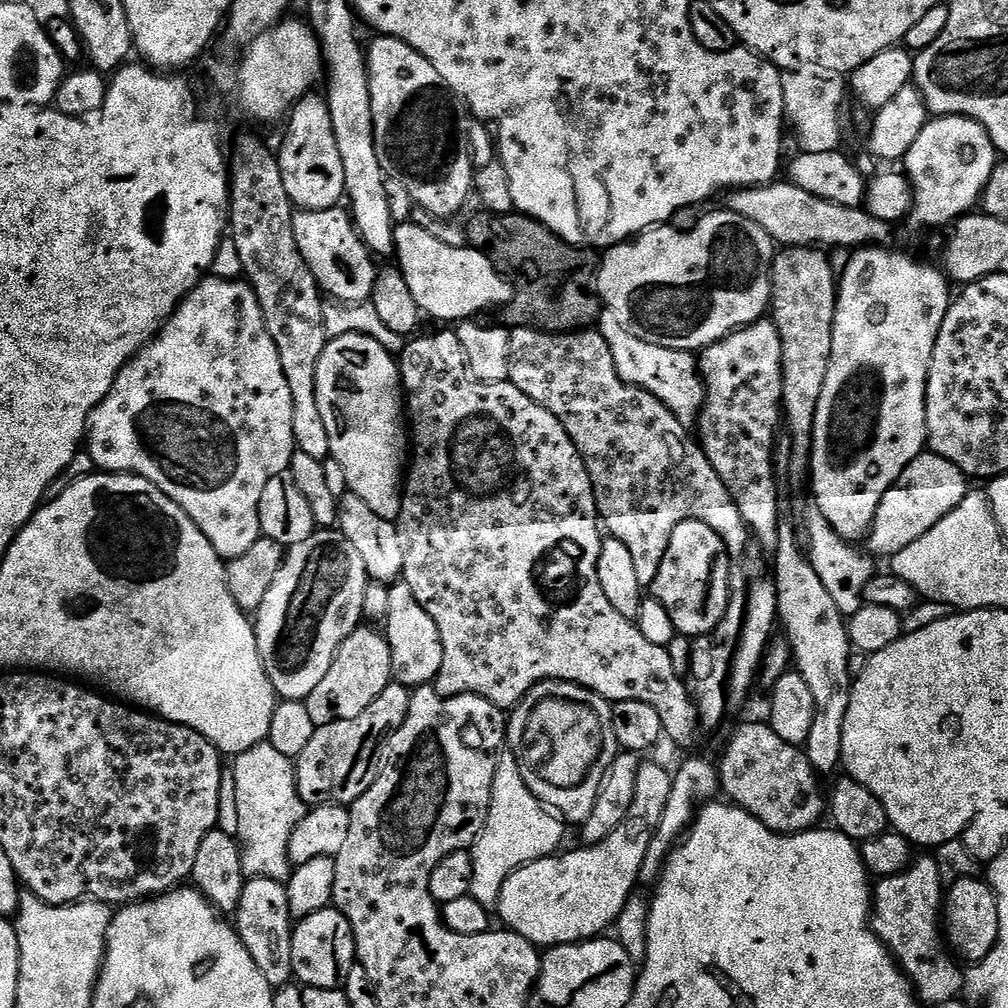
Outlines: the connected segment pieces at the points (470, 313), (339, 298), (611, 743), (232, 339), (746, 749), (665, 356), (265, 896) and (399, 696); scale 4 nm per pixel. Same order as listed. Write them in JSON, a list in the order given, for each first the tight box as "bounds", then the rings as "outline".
[{"bounds":[394,223,514,322],"outline":[[[397,223],[394,246],[395,263],[406,278],[406,286],[410,286],[410,294],[414,294],[414,302],[418,302],[421,313],[428,315],[429,312],[436,320],[464,322],[479,317],[476,315],[483,308],[499,309],[507,305],[514,295],[512,285],[484,253],[471,246],[452,249],[420,224]]]},{"bounds":[292,207,377,304],"outline":[[[343,207],[313,212],[297,211],[292,217],[292,229],[298,250],[306,266],[310,266],[316,284],[325,297],[342,304],[363,304],[371,301],[376,285],[377,261],[360,241],[356,225]]]},{"bounds":[506,680,618,826],"outline":[[[542,680],[511,709],[506,720],[506,744],[518,762],[518,770],[522,770],[526,786],[540,799],[541,804],[559,814],[569,825],[580,826],[594,810],[601,785],[618,753],[616,735],[612,729],[612,704],[589,688],[565,680]]]},{"bounds":[86,278,297,561],"outline":[[[205,278],[197,284],[196,288],[181,300],[180,305],[177,306],[175,312],[164,323],[164,327],[160,329],[158,335],[153,338],[144,348],[140,349],[124,368],[120,369],[120,373],[114,378],[114,384],[110,386],[110,390],[101,402],[88,415],[88,431],[86,433],[86,451],[90,454],[93,465],[100,472],[115,472],[117,474],[131,474],[133,476],[141,476],[146,478],[154,486],[158,486],[158,490],[162,490],[162,494],[166,494],[174,503],[187,514],[195,524],[200,527],[202,534],[206,534],[206,538],[210,542],[210,546],[214,546],[214,550],[225,561],[238,558],[242,554],[246,554],[246,550],[250,550],[250,546],[254,546],[254,542],[261,539],[262,533],[260,531],[260,499],[262,498],[262,490],[266,490],[266,482],[275,476],[284,476],[289,471],[292,463],[292,454],[297,451],[296,439],[294,438],[294,406],[290,398],[290,386],[286,386],[286,374],[282,370],[282,358],[278,358],[278,346],[274,346],[274,338],[270,338],[270,334],[266,330],[266,322],[264,315],[260,309],[258,298],[254,294],[252,285],[245,282],[243,279],[235,280],[220,280],[215,278]]]},{"bounds":[718,724,826,834],"outline":[[[744,724],[728,740],[718,759],[720,788],[737,808],[745,808],[771,832],[795,834],[815,829],[826,816],[826,796],[820,793],[821,777],[795,744],[782,742],[772,725]]]},{"bounds":[598,314,704,426],"outline":[[[611,314],[601,315],[598,330],[610,346],[614,366],[626,383],[638,386],[654,398],[658,398],[686,426],[691,425],[700,415],[700,405],[704,402],[704,386],[700,378],[698,360],[691,352],[679,352],[650,342],[634,338]]]},{"bounds":[234,876,294,990],"outline":[[[254,876],[245,879],[242,898],[236,904],[234,927],[242,938],[250,958],[262,970],[262,978],[270,982],[273,990],[281,988],[293,979],[292,974],[292,930],[294,917],[288,901],[288,889],[274,878]]]},{"bounds":[295,682,412,806],"outline":[[[395,682],[386,686],[358,718],[346,718],[338,722],[321,724],[314,738],[310,738],[306,750],[295,757],[296,786],[305,805],[343,804],[351,806],[368,789],[374,775],[374,765],[386,737],[398,730],[408,713],[412,692]]]}]

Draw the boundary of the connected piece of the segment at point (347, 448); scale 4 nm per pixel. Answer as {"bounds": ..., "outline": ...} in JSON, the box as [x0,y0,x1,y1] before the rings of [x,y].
{"bounds":[316,334,410,521],"outline":[[[346,334],[331,337],[325,343],[322,358],[316,367],[316,397],[318,410],[322,414],[322,426],[326,426],[326,435],[330,438],[331,459],[342,466],[351,495],[362,498],[374,514],[395,521],[400,512],[402,477],[406,472],[406,453],[410,448],[397,357],[369,336]]]}

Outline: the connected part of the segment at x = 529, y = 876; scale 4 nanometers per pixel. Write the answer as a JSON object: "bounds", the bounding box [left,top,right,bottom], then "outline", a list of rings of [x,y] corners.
{"bounds":[498,763,673,950],"outline":[[[641,763],[637,770],[637,782],[634,786],[633,802],[620,825],[605,840],[596,844],[579,846],[573,852],[561,851],[530,862],[522,866],[514,874],[504,880],[500,891],[498,913],[505,929],[517,932],[522,938],[547,950],[557,944],[579,944],[582,940],[591,940],[613,927],[623,912],[632,891],[638,888],[642,858],[646,858],[646,846],[650,846],[656,827],[660,825],[662,810],[666,806],[666,798],[670,798],[673,773],[667,772],[660,764]]]}

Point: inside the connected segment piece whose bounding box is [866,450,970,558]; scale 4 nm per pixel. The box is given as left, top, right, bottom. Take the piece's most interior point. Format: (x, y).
(931, 486)

